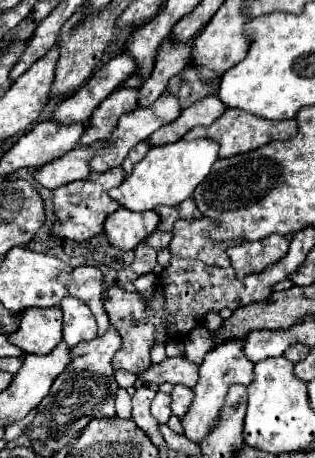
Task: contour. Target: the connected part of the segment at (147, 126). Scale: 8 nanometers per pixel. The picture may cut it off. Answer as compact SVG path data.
M160 95L150 107L138 107L136 111L122 115L120 121L118 121L118 125L116 125L116 129L114 129L114 133L112 133L110 139L106 141L106 145L100 147L100 149L94 153L94 157L90 159L90 169L96 171L96 173L106 173L108 169L120 167L122 161L126 159L128 151L130 151L136 143L146 141L156 129L160 129L160 127L166 125L166 123L172 123L178 115L180 115L180 105L178 105L178 99L172 97L172 95L168 95L168 97L166 97L166 95Z

